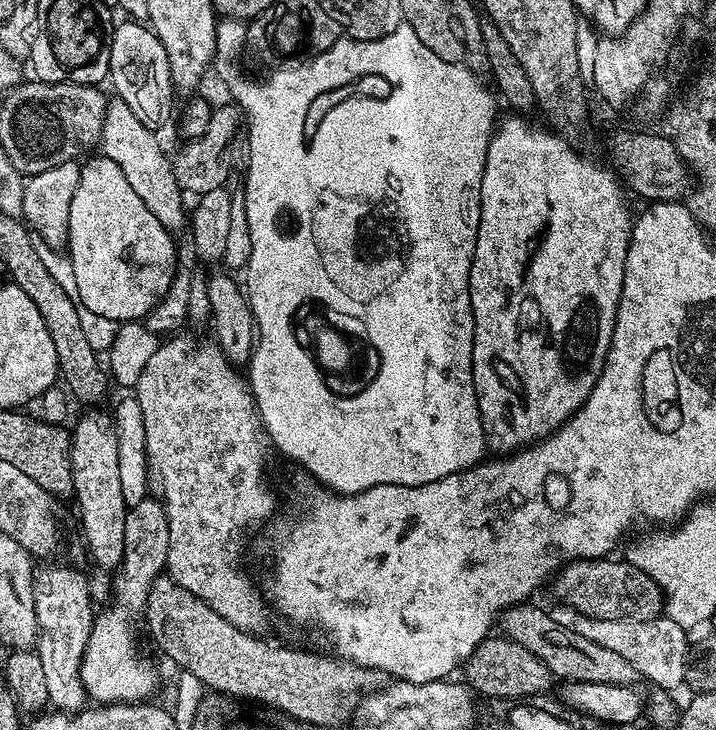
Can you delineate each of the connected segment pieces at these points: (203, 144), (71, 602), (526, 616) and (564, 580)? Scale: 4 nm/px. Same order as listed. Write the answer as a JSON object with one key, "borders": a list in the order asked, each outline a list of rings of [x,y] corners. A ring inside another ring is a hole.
{"borders":[[[[227,103],[213,110],[201,136],[194,137],[176,157],[171,157],[172,174],[178,186],[185,193],[193,192],[193,197],[205,196],[210,190],[218,190],[229,183],[227,180],[228,171],[232,168],[232,143],[239,132],[241,135],[246,117],[241,112],[239,104]]],[[[44,568],[35,573],[36,597],[34,598],[34,614],[36,615],[36,642],[34,650],[38,658],[42,658],[42,671],[46,677],[46,694],[49,705],[57,713],[75,714],[85,707],[86,693],[80,682],[80,667],[90,642],[94,607],[92,596],[88,593],[88,580],[76,568]]],[[[532,602],[513,604],[512,607],[505,608],[499,617],[498,624],[499,627],[500,624],[504,627],[502,632],[507,639],[518,642],[518,646],[526,646],[526,650],[530,650],[530,654],[534,654],[534,658],[538,658],[546,665],[553,677],[560,676],[561,681],[581,680],[582,682],[630,685],[637,683],[638,674],[634,670],[634,666],[630,666],[630,662],[626,662],[626,658],[622,658],[620,654],[614,654],[614,650],[606,650],[604,646],[598,646],[598,642],[590,642],[590,638],[582,638],[582,634],[574,634],[570,630],[558,626],[558,622],[554,622],[551,611],[543,612],[542,609],[535,608]]],[[[601,558],[599,560],[569,560],[563,568],[551,577],[550,588],[559,603],[573,608],[578,614],[586,614],[599,620],[655,620],[664,611],[664,595],[656,587],[650,574],[638,570],[638,566],[629,564],[627,559]]]]}

